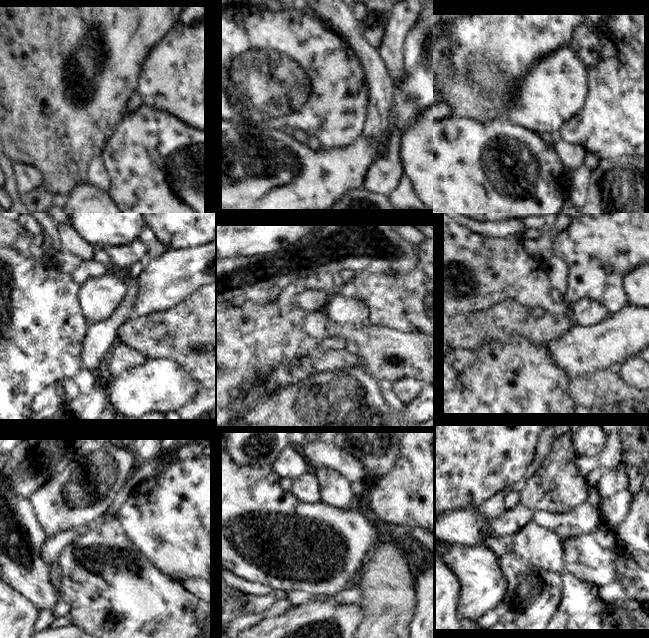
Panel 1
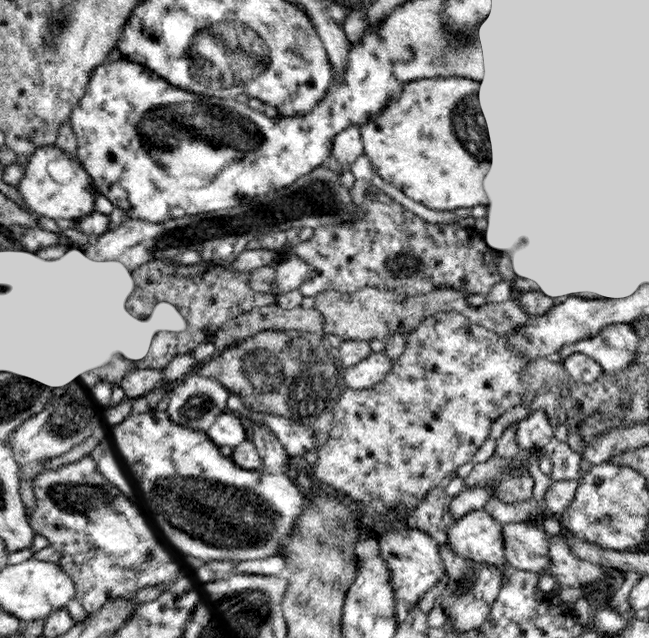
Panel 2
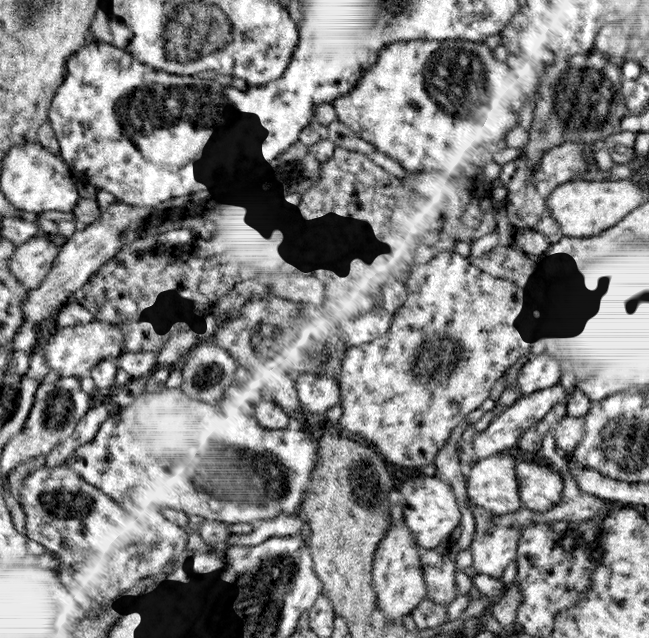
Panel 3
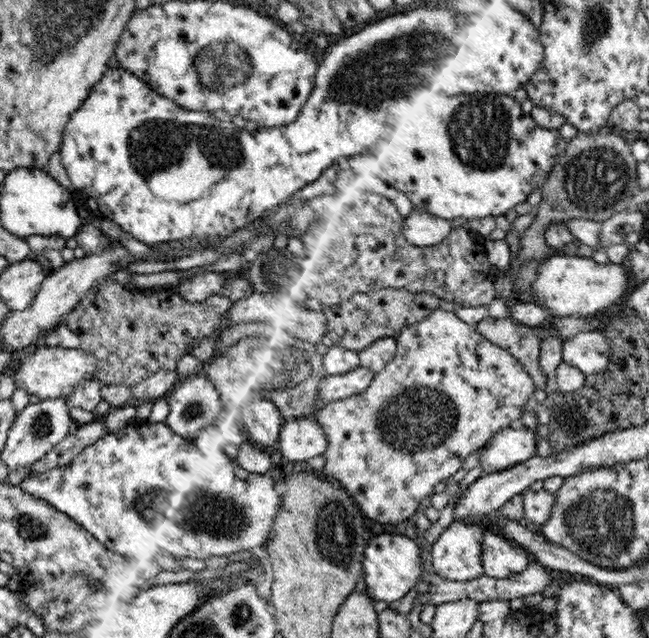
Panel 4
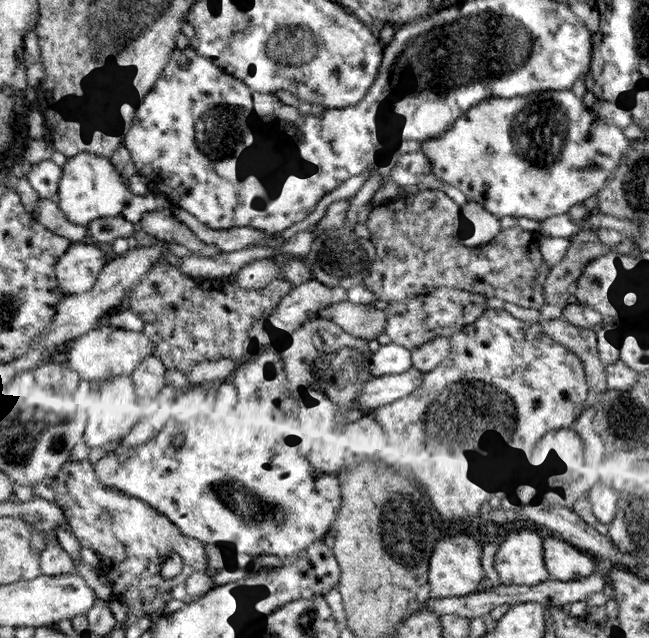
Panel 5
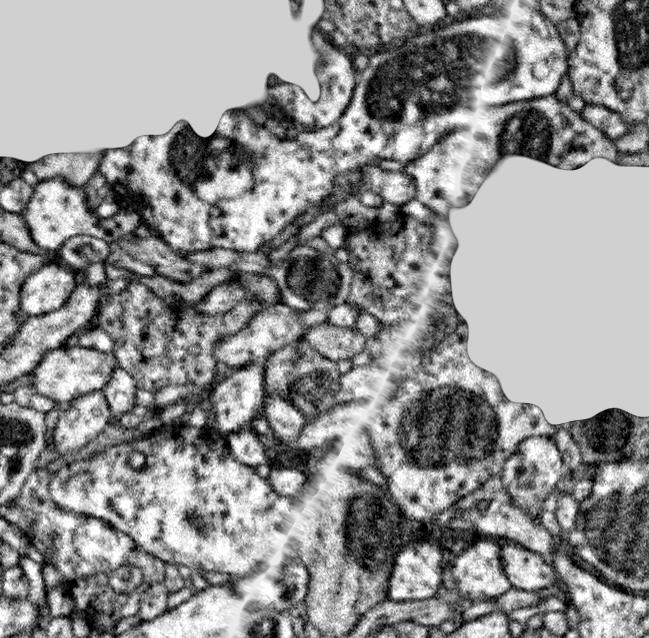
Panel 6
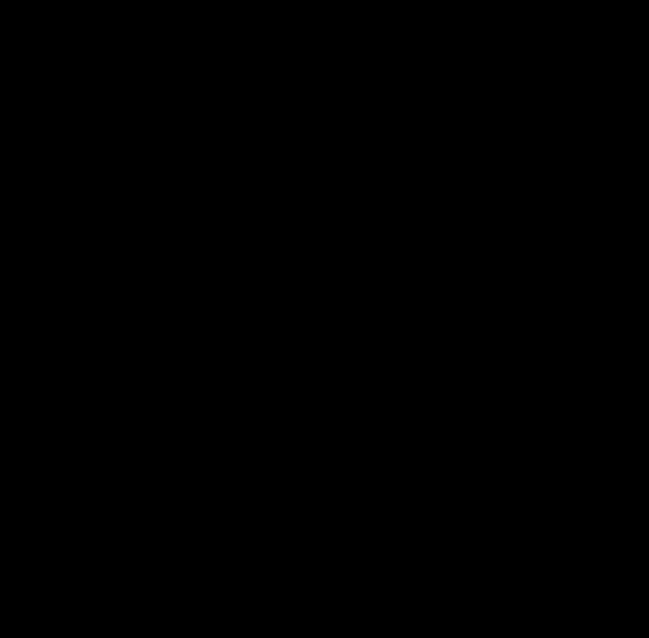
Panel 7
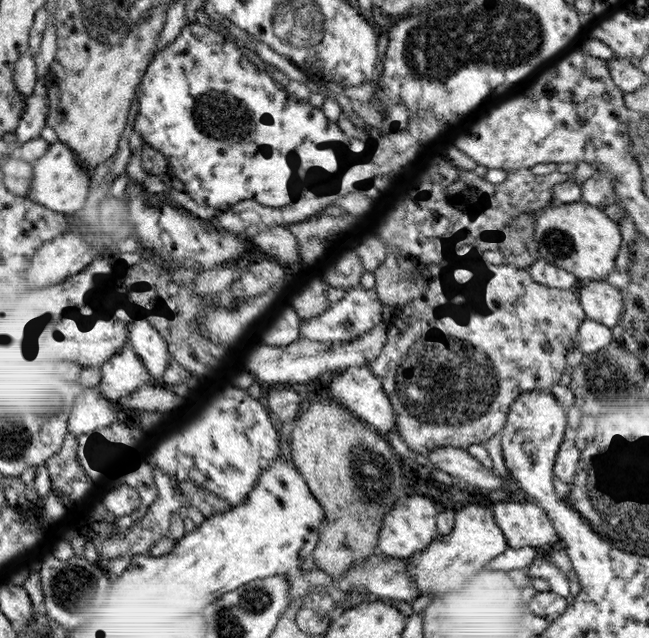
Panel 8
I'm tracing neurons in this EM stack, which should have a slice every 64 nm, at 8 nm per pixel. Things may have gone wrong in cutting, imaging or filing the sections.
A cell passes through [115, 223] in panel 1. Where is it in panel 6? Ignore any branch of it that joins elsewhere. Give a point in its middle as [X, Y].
[57, 211]

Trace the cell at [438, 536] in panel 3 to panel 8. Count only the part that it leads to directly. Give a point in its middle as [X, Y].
[411, 527]

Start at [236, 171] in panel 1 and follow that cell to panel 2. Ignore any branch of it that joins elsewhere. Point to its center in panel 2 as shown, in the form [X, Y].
[161, 154]

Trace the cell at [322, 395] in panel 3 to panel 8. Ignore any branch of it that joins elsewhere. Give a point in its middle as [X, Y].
[357, 390]

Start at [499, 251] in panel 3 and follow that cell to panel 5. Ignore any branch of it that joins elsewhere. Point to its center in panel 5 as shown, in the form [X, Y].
[582, 342]

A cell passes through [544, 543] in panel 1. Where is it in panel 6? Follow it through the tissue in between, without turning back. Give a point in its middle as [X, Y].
[479, 574]

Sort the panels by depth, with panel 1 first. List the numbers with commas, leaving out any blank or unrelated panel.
1, 2, 3, 4, 5, 6, 8

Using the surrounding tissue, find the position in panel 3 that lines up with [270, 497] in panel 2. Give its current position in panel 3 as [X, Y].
[293, 455]

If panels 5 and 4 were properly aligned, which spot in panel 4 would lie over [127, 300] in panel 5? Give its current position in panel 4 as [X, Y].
[62, 316]

